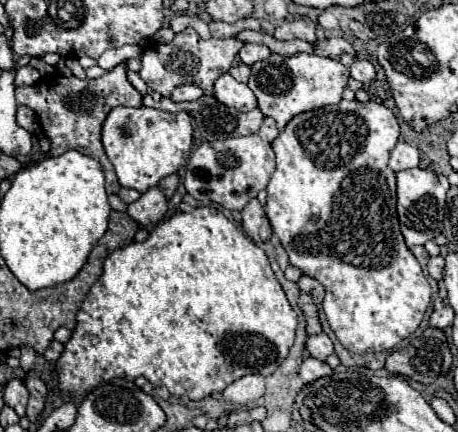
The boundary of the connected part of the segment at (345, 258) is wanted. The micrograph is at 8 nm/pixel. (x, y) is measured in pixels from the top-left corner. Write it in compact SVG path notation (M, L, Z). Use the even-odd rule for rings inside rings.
M341 100L335 106L325 106L325 108L317 108L317 110L309 110L303 112L299 116L295 116L285 130L271 142L273 152L277 156L277 170L271 176L271 182L267 186L267 206L265 206L265 214L271 222L273 232L279 236L283 248L289 254L289 264L299 268L303 274L319 280L325 286L325 298L323 298L323 312L327 316L327 322L331 326L331 330L335 332L337 340L341 342L343 348L347 348L349 352L357 352L357 354L365 354L365 352L385 352L391 350L393 346L397 346L401 340L409 338L421 324L425 310L431 302L431 286L417 262L417 258L413 256L413 252L407 248L403 234L399 230L399 218L397 218L397 192L395 192L395 172L387 166L389 162L389 154L395 148L399 138L399 124L395 114L385 108L383 104L377 102L367 102L361 104L357 100L347 102Z

